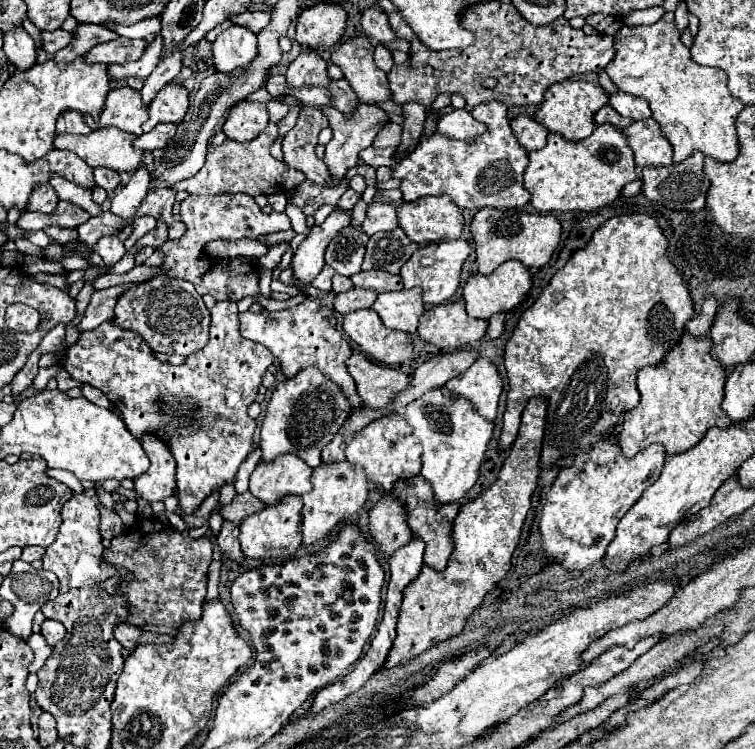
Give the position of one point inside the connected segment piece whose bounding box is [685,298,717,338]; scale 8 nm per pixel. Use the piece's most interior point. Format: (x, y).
(698, 326)

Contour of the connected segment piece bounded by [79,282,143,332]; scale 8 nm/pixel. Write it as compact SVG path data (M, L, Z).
M131 282L131 284L121 284L121 286L113 286L113 288L107 288L107 290L95 290L93 296L91 296L91 302L85 310L85 316L83 320L79 322L79 330L93 330L97 328L99 324L107 322L113 318L113 310L115 310L115 304L117 304L117 298L127 292L129 288L137 288L139 284L143 282Z

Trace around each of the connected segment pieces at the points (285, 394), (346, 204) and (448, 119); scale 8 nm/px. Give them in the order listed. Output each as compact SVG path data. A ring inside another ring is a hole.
M317 368L303 370L297 378L277 382L261 426L261 460L271 462L281 454L297 454L311 468L317 468L321 462L321 450L333 440L347 416L349 404L345 402L345 396Z
M349 188L349 190L341 196L341 200L339 200L337 206L339 206L339 208L345 208L345 210L351 210L359 200L361 200L361 194L357 194L355 190Z
M453 110L445 116L441 116L441 120L437 122L437 132L447 138L453 138L453 140L469 142L469 140L475 140L481 134L485 134L487 126L477 122L467 110Z

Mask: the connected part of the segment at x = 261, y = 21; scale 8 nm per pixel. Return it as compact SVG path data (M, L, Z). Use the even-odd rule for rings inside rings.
M247 10L245 14L233 16L231 20L233 20L235 24L245 26L245 28L249 28L251 32L259 34L263 28L269 26L269 22L271 22L271 14L269 14L269 12L249 12L249 10Z

